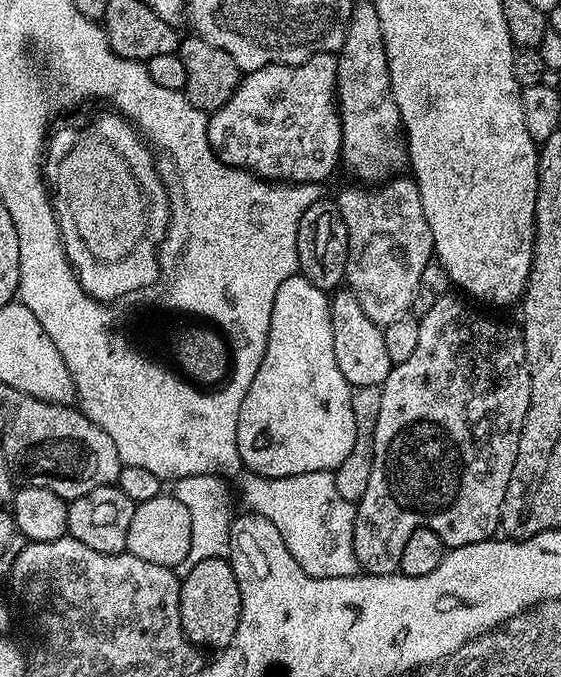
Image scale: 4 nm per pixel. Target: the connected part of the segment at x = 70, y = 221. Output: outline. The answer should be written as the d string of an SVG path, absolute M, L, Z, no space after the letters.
M104 111L108 112L94 117L81 128L60 128L57 132L55 129L46 144L42 171L52 197L52 206L56 209L66 258L76 271L80 285L95 300L109 302L120 292L148 283L156 274L153 241L156 241L164 224L165 204L164 192L160 192L156 172L152 172L152 164L148 161L153 149L119 112Z

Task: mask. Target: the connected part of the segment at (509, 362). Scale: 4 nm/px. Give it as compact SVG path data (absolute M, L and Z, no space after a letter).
M456 294L438 298L425 316L419 317L418 346L406 362L395 365L385 379L380 393L382 410L378 410L378 426L374 426L374 466L370 470L370 483L366 485L366 494L362 494L360 503L355 505L354 554L361 569L369 576L390 576L399 569L402 550L406 550L406 541L416 528L429 528L442 538L445 549L451 550L470 546L474 542L493 539L500 528L502 502L506 498L506 486L518 458L518 442L526 414L530 406L530 374L528 360L524 356L524 334L519 323L507 324L504 320L495 320L492 316L483 316L480 312L471 312Z

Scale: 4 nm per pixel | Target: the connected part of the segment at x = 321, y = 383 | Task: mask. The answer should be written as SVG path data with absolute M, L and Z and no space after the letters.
M302 274L286 278L286 282L278 286L278 294L274 294L274 310L270 314L270 334L262 366L258 366L258 374L254 374L254 382L250 382L246 398L242 398L242 410L238 410L236 445L245 468L271 480L335 470L346 454L354 450L353 391L352 385L342 378L342 370L338 370L338 361L334 358L329 293L314 286L314 282Z

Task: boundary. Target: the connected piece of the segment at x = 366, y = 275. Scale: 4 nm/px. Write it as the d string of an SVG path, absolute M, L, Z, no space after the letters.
M397 175L379 186L356 187L360 188L344 188L334 196L338 210L346 222L348 235L344 279L347 291L352 292L354 298L358 298L358 306L366 310L366 318L383 326L409 315L418 282L422 282L422 270L426 270L426 266L434 259L430 222L426 222L426 214L422 214L422 194L418 194L415 180L407 175Z

